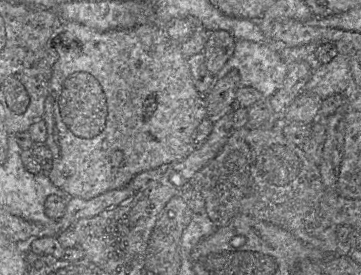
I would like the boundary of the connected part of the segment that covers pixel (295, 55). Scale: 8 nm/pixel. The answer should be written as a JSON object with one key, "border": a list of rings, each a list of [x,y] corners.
{"border":[[[236,40],[232,56],[223,65],[216,77],[227,75],[231,70],[238,70],[240,85],[251,86],[261,92],[264,99],[268,99],[284,83],[289,66],[303,60],[312,60],[317,43],[310,43],[297,47],[277,46],[275,43],[253,42],[248,40]]]}

